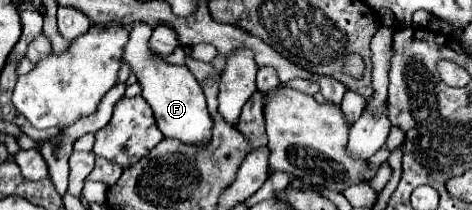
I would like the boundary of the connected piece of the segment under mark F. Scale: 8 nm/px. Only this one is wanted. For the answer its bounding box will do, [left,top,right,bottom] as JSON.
[124,23,214,145]

